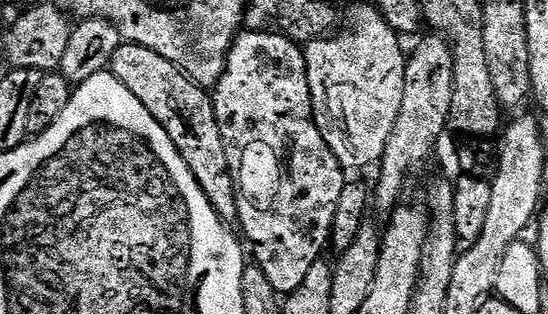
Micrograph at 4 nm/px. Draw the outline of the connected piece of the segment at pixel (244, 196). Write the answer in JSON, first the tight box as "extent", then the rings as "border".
{"extent":[212,30,348,297],"border":[[[239,30],[226,58],[224,73],[217,85],[212,88],[212,98],[216,121],[220,125],[220,137],[224,137],[224,149],[228,153],[228,165],[234,178],[234,192],[238,198],[238,223],[243,231],[241,234],[244,239],[244,234],[246,234],[247,240],[245,239],[245,242],[247,244],[250,242],[254,246],[253,262],[260,269],[264,269],[264,277],[268,277],[272,289],[282,297],[291,295],[293,291],[300,289],[308,269],[312,269],[312,265],[316,265],[316,261],[323,258],[324,252],[322,250],[327,250],[332,221],[336,217],[336,201],[340,201],[340,189],[344,189],[344,185],[348,182],[347,172],[338,164],[332,149],[328,149],[320,129],[314,124],[314,110],[310,104],[310,90],[306,77],[306,57],[303,48],[288,37],[276,35],[272,31]]]}

